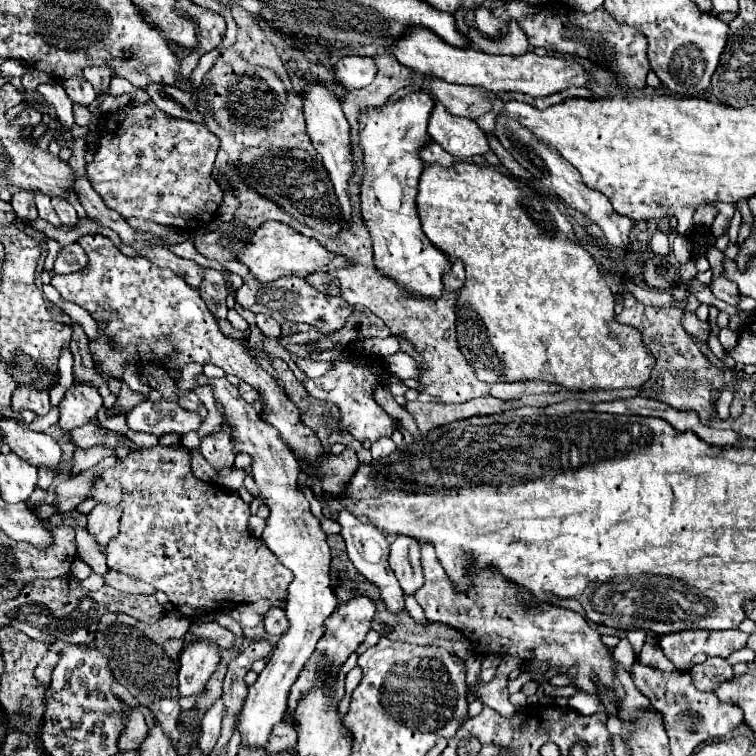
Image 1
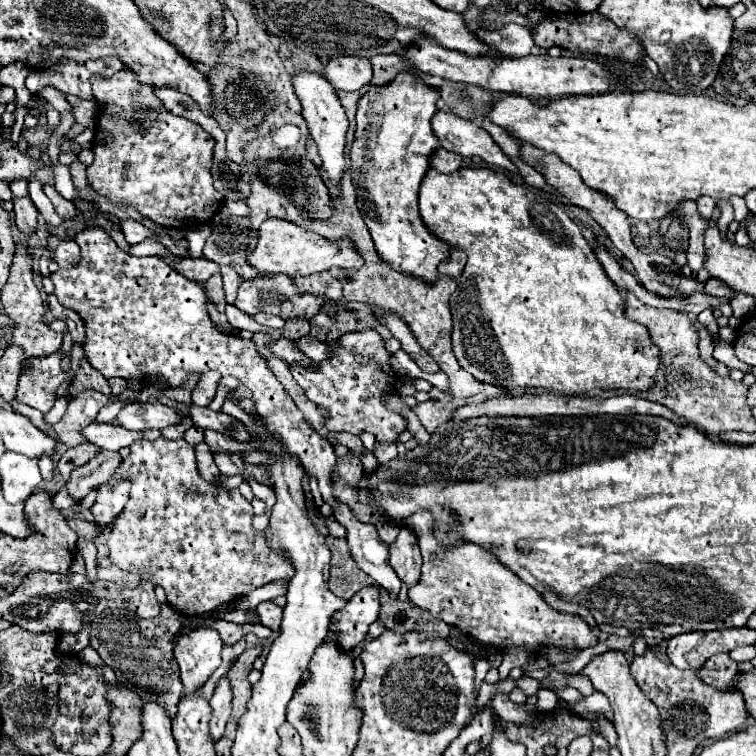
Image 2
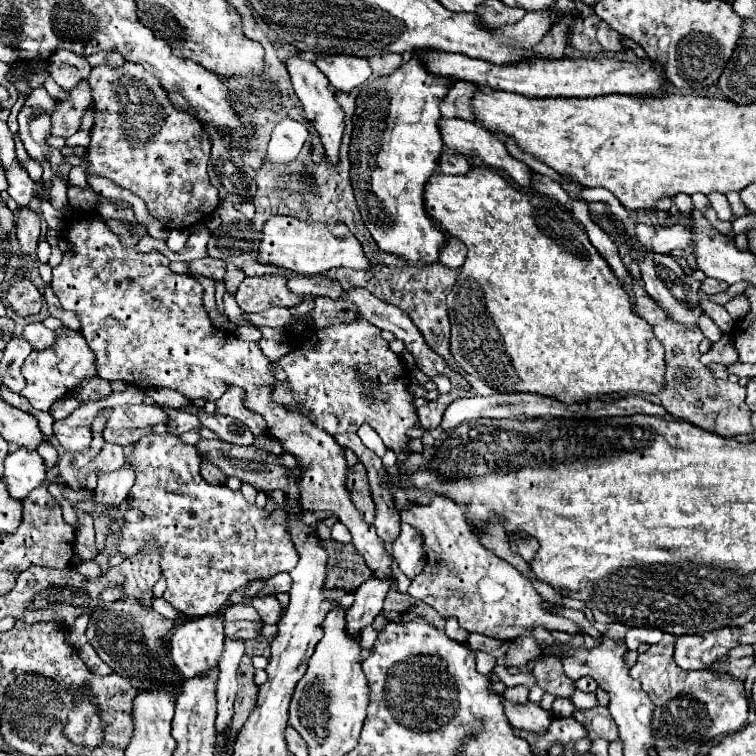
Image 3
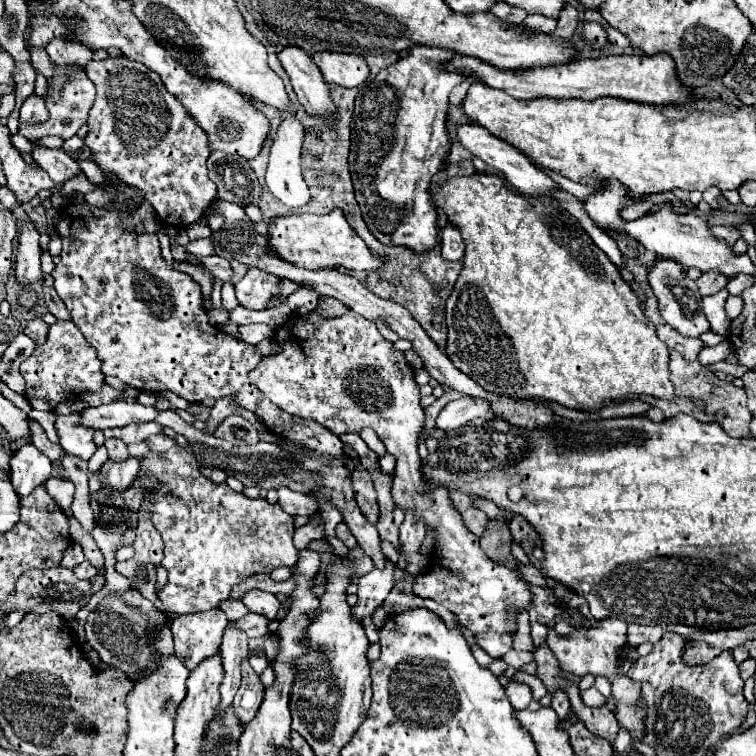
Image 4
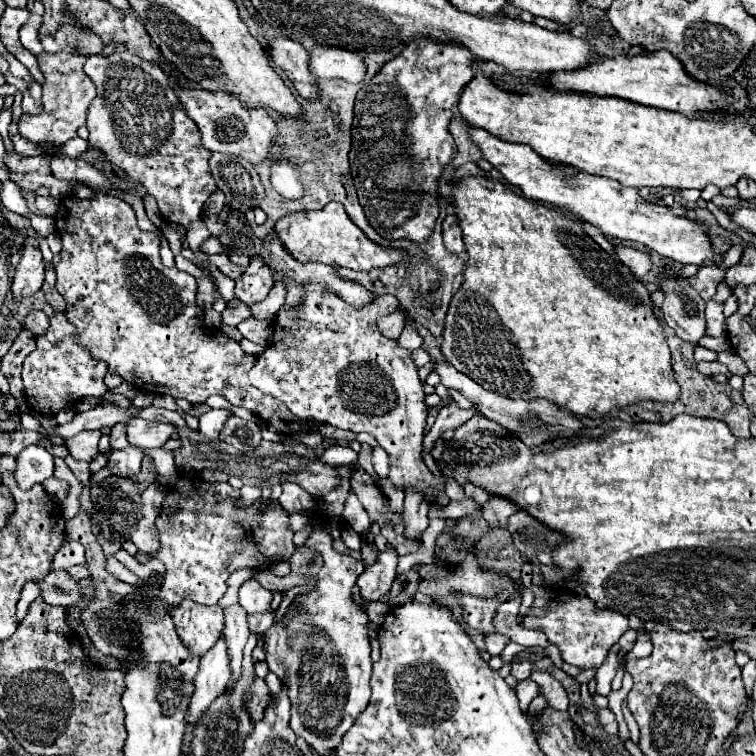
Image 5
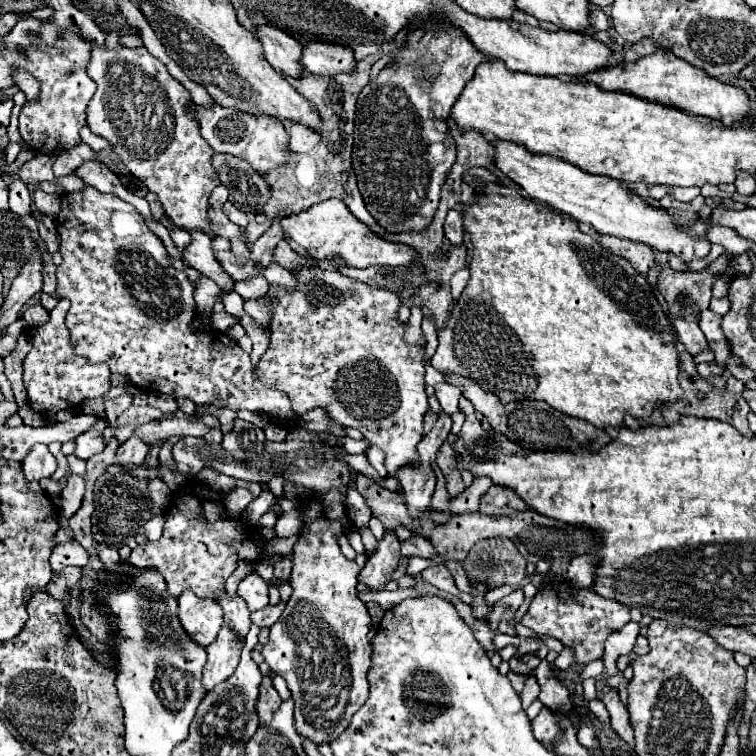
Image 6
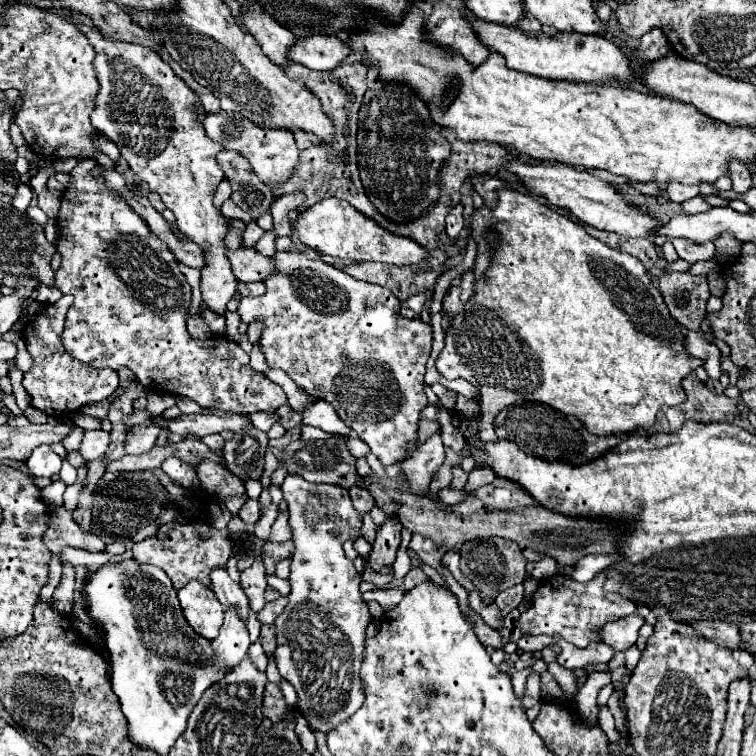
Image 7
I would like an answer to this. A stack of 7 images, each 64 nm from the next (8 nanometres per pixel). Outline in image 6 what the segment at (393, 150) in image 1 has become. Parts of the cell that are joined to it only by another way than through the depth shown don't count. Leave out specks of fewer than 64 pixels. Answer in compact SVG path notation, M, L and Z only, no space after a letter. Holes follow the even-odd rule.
M424 22L406 36L406 46L396 54L396 58L362 88L356 102L352 168L368 212L386 232L420 232L432 222L438 210L440 188L446 180L446 172L456 160L454 138L448 130L450 110L466 82L474 76L476 66L484 60L486 56L472 48L470 40L454 26L444 28L438 22Z

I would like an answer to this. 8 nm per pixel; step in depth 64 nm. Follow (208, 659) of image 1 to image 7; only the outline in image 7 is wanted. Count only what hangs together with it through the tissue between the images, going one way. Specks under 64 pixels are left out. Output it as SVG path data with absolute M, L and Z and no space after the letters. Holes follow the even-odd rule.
M192 580L178 592L178 600L188 624L206 640L214 640L224 618L224 608L216 600L214 592Z

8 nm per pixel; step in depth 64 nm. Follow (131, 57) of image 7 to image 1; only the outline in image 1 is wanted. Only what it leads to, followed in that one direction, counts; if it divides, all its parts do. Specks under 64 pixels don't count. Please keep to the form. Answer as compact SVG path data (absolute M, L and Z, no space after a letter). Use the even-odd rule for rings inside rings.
M124 78L112 80L110 94L112 96L132 94L134 104L128 104L106 116L104 132L98 140L98 150L94 154L94 160L86 164L86 176L92 188L102 196L108 208L120 212L124 218L146 218L156 224L180 228L186 232L204 228L216 216L216 210L222 202L222 190L210 176L220 148L220 140L202 124L168 118L166 112L162 112L156 104L152 104L150 96L142 88L132 86Z

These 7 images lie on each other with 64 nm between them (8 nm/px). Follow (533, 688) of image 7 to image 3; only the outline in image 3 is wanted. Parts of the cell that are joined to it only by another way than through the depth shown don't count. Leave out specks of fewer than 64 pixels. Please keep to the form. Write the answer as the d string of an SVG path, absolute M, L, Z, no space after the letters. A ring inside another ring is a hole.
M522 686L508 688L508 690L504 692L504 698L510 700L510 702L514 702L514 704L524 704L524 702L528 702L528 690L522 688Z

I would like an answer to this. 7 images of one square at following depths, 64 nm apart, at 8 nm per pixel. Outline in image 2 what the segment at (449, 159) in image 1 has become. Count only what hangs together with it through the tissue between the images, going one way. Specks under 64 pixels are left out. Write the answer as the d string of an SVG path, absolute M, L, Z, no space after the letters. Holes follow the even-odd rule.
M436 148L432 152L430 164L432 164L432 168L436 168L440 172L446 172L446 174L448 172L454 172L454 170L458 170L458 168L464 166L464 162L462 162L460 156L456 156L456 154L452 154L452 152L444 150L444 148Z

